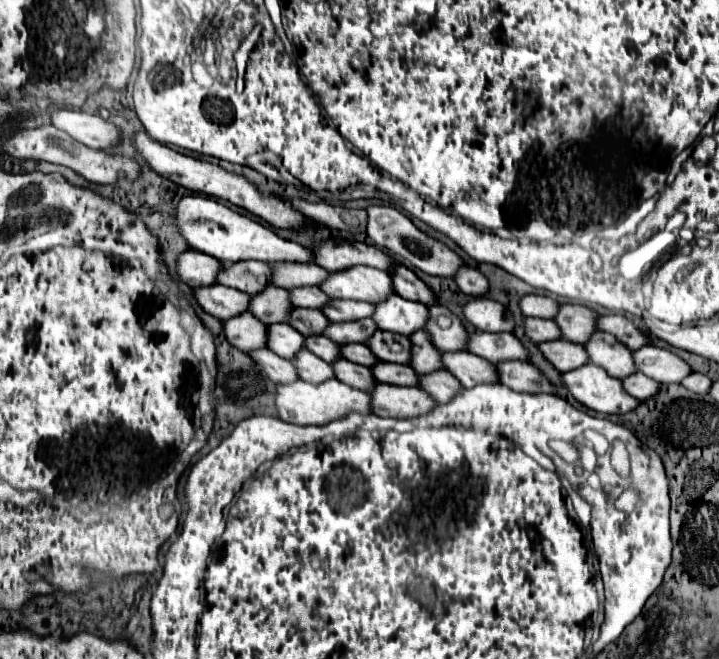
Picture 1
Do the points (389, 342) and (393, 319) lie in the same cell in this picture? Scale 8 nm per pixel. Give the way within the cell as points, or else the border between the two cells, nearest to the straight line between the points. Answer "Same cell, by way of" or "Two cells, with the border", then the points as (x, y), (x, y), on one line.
Two cells, with the border (379, 330), (391, 331), (392, 333), (399, 333), (400, 335), (410, 336)

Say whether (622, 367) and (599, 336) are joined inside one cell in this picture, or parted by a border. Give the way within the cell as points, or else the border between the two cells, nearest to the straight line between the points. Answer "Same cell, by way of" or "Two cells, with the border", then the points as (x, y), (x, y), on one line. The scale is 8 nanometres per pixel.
Same cell, by way of (604, 349)

